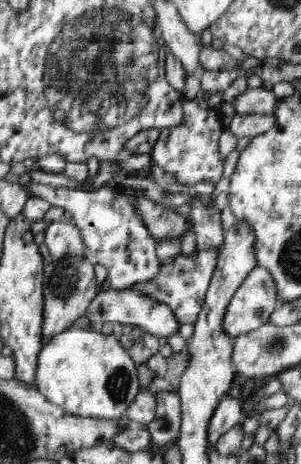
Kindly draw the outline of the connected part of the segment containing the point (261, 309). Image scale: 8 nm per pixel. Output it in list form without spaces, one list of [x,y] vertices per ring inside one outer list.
[[[254,266],[228,304],[221,328],[230,337],[236,338],[269,324],[278,307],[273,275],[265,267]]]

